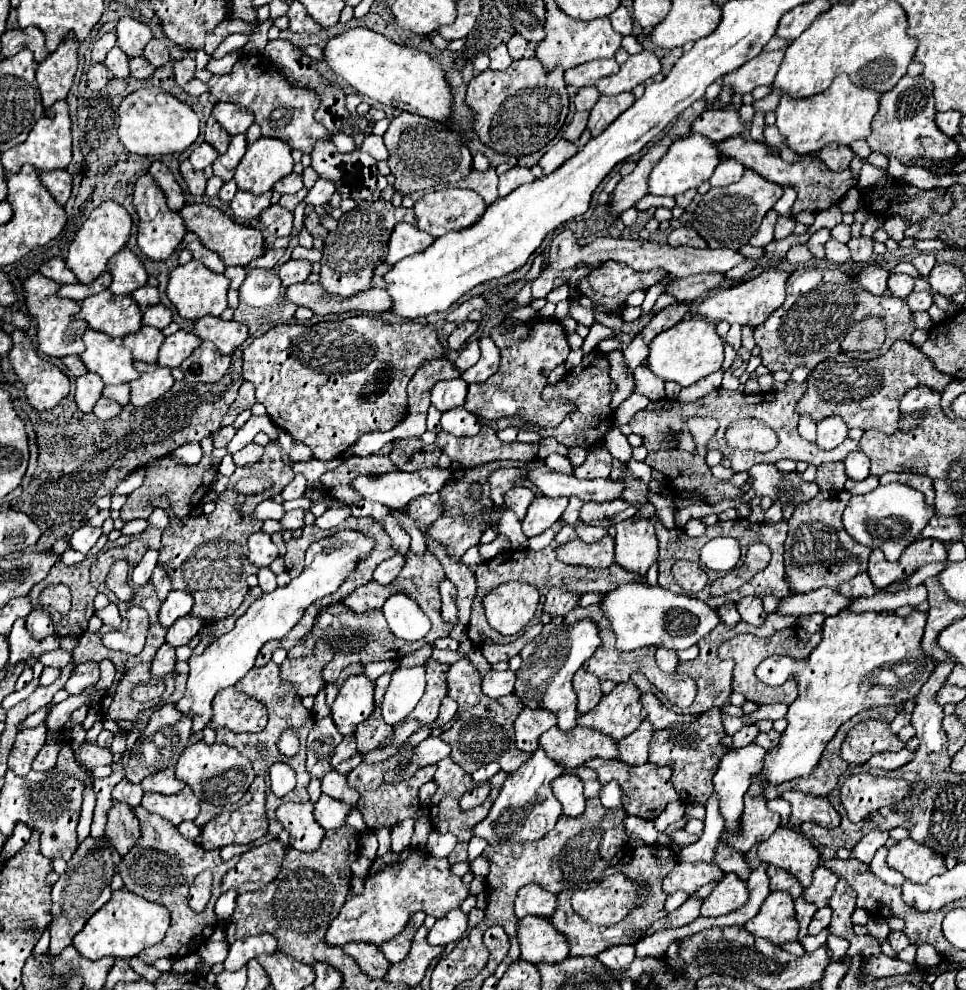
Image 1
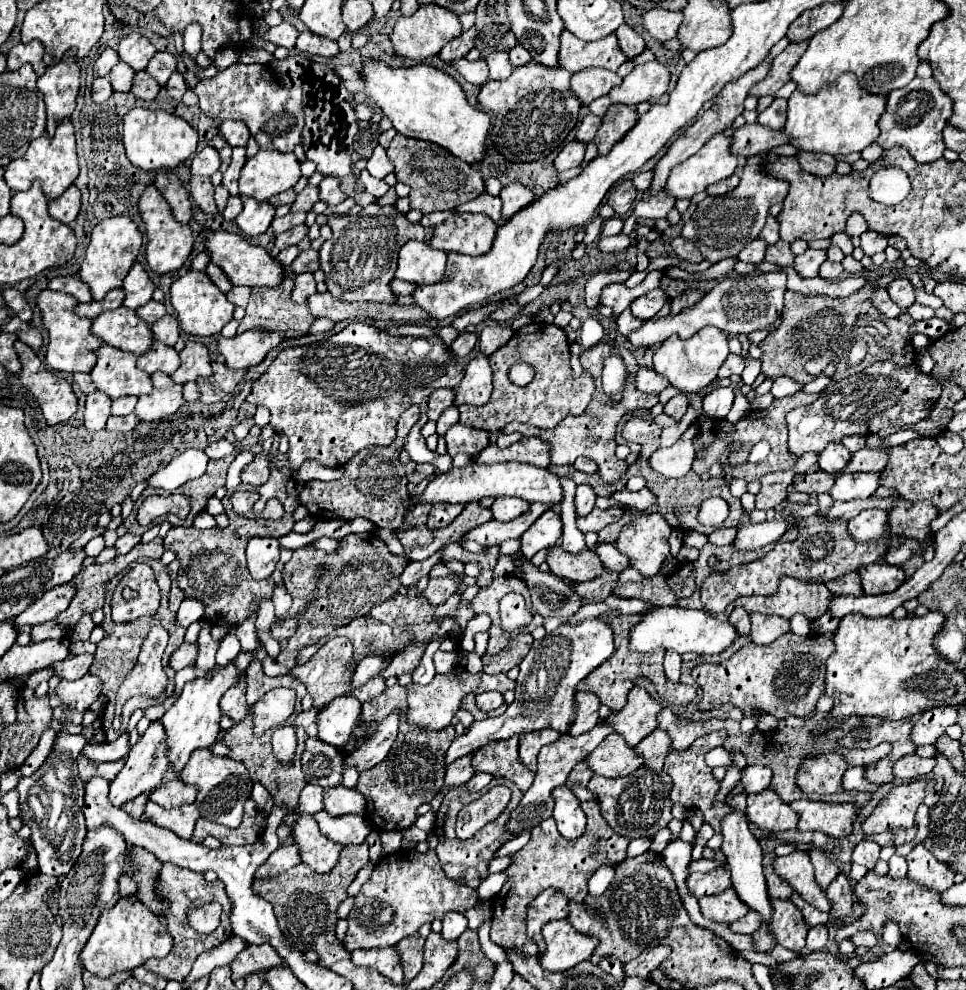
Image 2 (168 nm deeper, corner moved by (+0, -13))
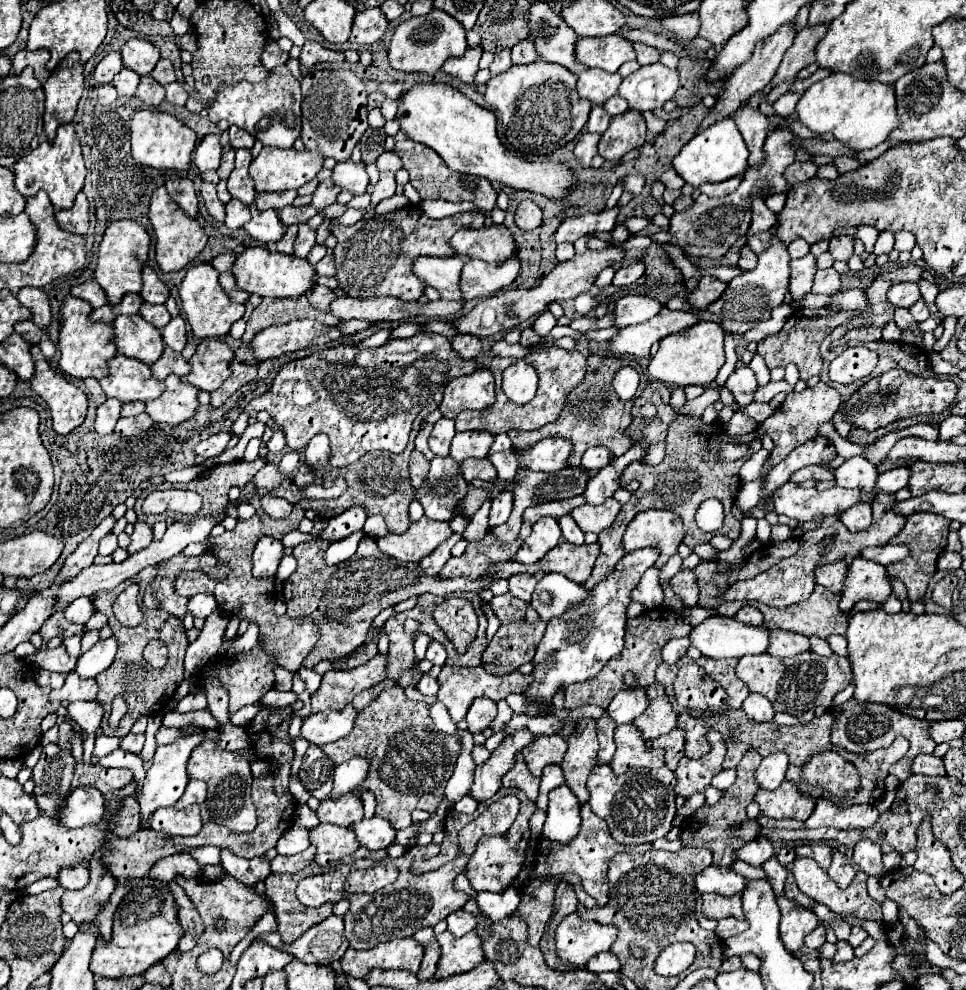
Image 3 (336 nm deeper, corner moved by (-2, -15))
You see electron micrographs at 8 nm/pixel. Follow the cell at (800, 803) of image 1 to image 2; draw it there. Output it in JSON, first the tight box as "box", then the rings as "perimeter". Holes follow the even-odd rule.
{"box":[790,800,856,838],"perimeter":[[[794,800],[790,804],[798,812],[798,830],[820,830],[830,838],[846,838],[852,832],[852,820],[856,814],[854,804],[828,804],[812,800]]]}

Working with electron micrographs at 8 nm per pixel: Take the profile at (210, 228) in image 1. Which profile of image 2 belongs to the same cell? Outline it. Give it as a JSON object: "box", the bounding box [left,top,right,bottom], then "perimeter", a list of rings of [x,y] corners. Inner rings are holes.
{"box":[204,230,284,288],"perimeter":[[[224,230],[206,232],[204,234],[204,244],[206,244],[206,250],[210,254],[210,260],[226,272],[228,280],[234,286],[254,288],[254,286],[276,286],[278,282],[282,282],[284,268],[264,248],[252,246],[250,242],[246,242],[238,234],[230,234],[230,232],[224,232]]]}

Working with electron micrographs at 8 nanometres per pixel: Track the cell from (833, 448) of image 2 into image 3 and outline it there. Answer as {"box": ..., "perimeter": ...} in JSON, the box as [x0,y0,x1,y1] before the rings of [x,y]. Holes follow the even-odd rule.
{"box":[834,456,878,502],"perimeter":[[[862,456],[848,458],[842,466],[836,468],[834,476],[838,486],[860,490],[860,502],[872,502],[876,498],[878,472],[876,466],[872,466]]]}

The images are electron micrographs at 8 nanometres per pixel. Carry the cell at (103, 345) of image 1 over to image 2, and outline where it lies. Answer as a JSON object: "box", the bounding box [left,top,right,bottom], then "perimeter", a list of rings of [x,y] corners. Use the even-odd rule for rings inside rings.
{"box":[90,344,152,400],"perimeter":[[[102,344],[96,350],[96,356],[98,362],[92,368],[90,376],[100,392],[108,394],[112,400],[128,394],[134,396],[150,394],[152,390],[150,376],[136,366],[134,354]]]}

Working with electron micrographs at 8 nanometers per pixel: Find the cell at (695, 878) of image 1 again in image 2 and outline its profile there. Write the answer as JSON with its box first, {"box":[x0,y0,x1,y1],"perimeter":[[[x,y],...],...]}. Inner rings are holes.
{"box":[686,868,732,898],"perimeter":[[[716,868],[708,874],[694,872],[686,878],[686,888],[696,898],[720,894],[730,886],[732,886],[732,882],[730,882],[730,870],[728,868]]]}

